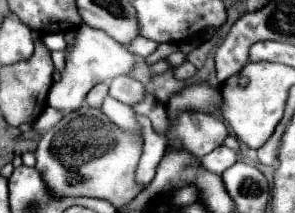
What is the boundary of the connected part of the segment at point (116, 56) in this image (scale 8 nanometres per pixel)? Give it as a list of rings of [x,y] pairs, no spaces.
[[[80,25],[74,31],[76,31],[76,37],[66,51],[66,65],[60,75],[60,81],[54,83],[48,93],[48,105],[54,109],[62,109],[64,113],[76,111],[96,83],[102,83],[102,81],[110,83],[114,77],[126,75],[136,65],[136,57],[104,31],[86,27],[86,25]]]

